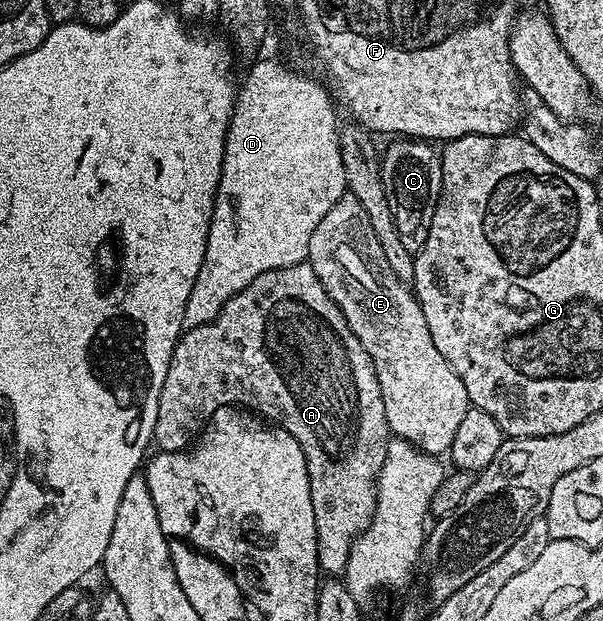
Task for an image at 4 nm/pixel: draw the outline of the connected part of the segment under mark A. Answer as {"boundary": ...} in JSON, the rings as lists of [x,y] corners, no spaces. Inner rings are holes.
{"boundary":[[[308,261],[300,262],[299,264],[291,264],[287,268],[275,268],[271,272],[263,272],[263,276],[255,276],[255,280],[251,280],[251,284],[247,284],[247,288],[243,288],[243,292],[239,292],[235,296],[231,296],[231,300],[227,300],[227,304],[223,304],[223,308],[219,312],[219,316],[215,316],[213,322],[203,324],[199,328],[191,328],[182,333],[181,338],[177,341],[175,352],[171,356],[171,364],[167,368],[167,380],[163,380],[163,388],[159,392],[159,412],[155,420],[155,428],[153,429],[153,442],[156,449],[161,452],[175,452],[176,450],[184,450],[200,435],[204,425],[208,422],[211,415],[221,406],[231,406],[236,404],[238,407],[244,408],[266,420],[270,423],[281,426],[287,432],[291,432],[291,436],[295,436],[295,440],[299,442],[299,448],[303,448],[303,460],[307,460],[307,480],[311,484],[311,508],[315,508],[315,532],[317,533],[317,564],[322,571],[325,570],[326,575],[341,576],[345,573],[345,565],[347,564],[347,556],[353,547],[353,541],[362,534],[371,524],[371,520],[375,516],[375,508],[377,507],[377,477],[383,468],[385,458],[389,454],[389,443],[391,435],[389,425],[387,424],[387,416],[383,412],[383,396],[379,392],[379,380],[375,376],[375,368],[371,364],[371,360],[367,356],[367,352],[363,348],[363,344],[359,344],[359,340],[351,332],[351,328],[345,322],[345,317],[341,314],[341,309],[329,299],[328,292],[323,288],[323,284],[319,280],[319,276],[315,276],[315,272],[310,268]]]}

